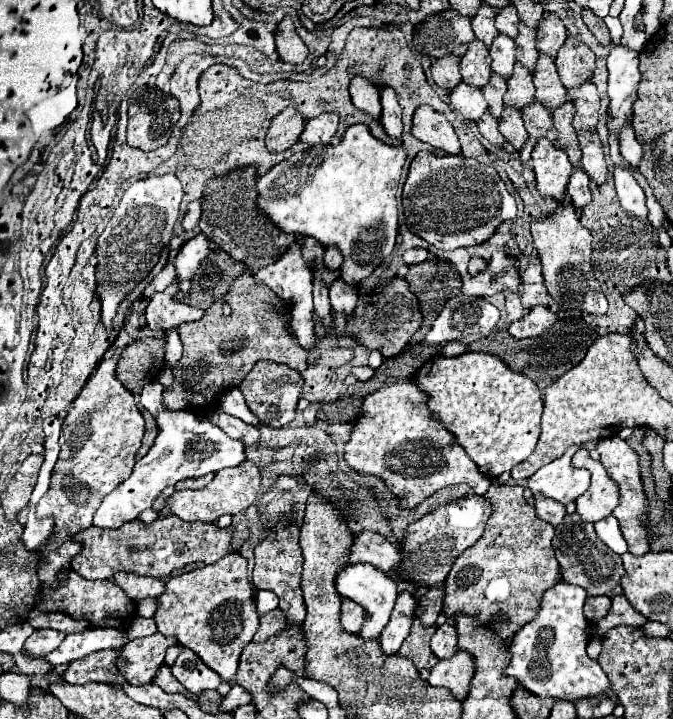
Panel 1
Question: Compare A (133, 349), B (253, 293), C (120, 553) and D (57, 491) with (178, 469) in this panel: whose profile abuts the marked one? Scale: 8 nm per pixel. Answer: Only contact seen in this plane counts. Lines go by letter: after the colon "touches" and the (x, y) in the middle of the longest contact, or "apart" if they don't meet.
A: touches (145, 385)
B: touches (178, 410)
C: touches (114, 528)
D: touches (111, 491)

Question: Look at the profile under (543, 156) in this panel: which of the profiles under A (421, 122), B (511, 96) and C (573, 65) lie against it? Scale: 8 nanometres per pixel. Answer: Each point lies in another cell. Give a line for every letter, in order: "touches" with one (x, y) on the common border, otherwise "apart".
A: apart
B: apart
C: apart

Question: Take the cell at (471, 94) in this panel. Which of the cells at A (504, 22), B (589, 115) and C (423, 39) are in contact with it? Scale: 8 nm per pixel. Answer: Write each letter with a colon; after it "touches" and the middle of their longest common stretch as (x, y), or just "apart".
A: apart
B: apart
C: apart

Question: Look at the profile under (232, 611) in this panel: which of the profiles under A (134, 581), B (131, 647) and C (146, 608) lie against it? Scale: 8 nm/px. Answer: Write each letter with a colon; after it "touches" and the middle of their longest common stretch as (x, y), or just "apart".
A: touches (163, 589)
B: touches (168, 635)
C: touches (157, 607)

